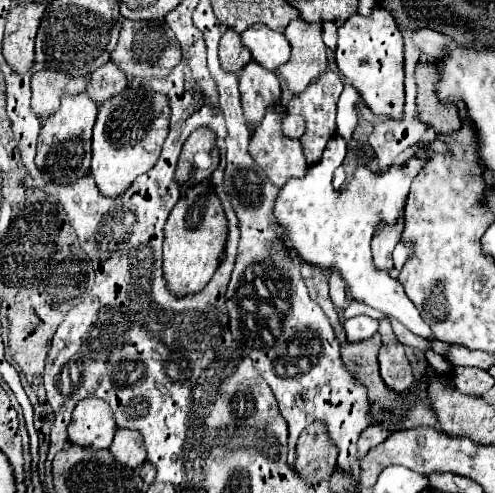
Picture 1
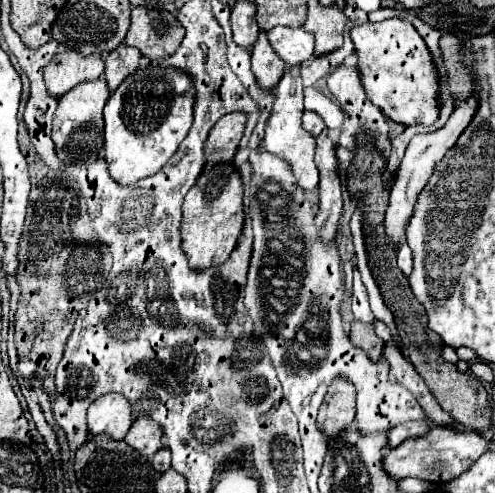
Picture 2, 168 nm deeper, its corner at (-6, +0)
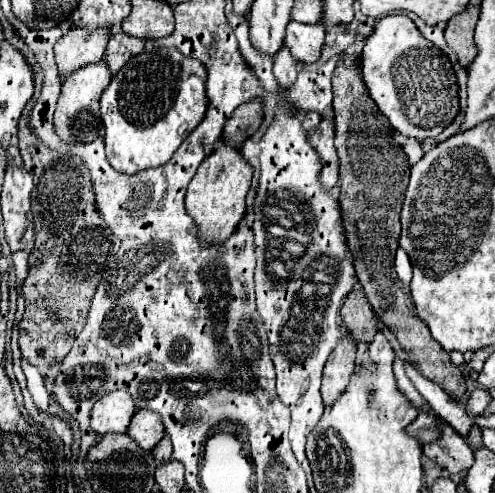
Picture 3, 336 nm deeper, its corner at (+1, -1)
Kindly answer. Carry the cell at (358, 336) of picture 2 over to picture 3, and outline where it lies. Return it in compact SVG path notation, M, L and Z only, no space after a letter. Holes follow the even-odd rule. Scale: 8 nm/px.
M356 288L346 296L346 302L342 306L342 322L356 342L362 340L368 344L378 332L376 314L370 302L366 300L362 288Z

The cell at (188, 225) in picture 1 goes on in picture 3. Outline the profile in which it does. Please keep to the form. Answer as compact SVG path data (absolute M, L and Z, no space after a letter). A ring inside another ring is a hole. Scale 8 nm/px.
M222 142L210 156L204 158L186 194L186 210L196 220L202 242L224 242L224 238L232 234L232 230L246 212L246 194L252 184L250 180L252 166L234 146Z

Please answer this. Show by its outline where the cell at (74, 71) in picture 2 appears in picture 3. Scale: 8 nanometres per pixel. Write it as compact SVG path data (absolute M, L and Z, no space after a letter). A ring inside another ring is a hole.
M72 28L68 30L54 46L60 76L68 76L80 66L100 62L104 56L108 38L110 38L108 28L96 28L96 30Z

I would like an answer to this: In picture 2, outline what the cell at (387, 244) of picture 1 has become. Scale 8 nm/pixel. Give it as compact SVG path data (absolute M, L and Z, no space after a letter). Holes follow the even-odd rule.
M475 93L467 99L467 101L461 101L455 111L451 113L451 117L447 119L447 123L437 129L437 131L431 131L431 133L423 133L423 135L415 135L409 145L407 145L407 151L405 151L405 157L395 173L395 181L391 185L391 191L389 191L389 205L385 209L385 219L383 219L383 227L385 227L385 233L389 237L389 241L399 247L399 243L403 241L405 237L405 227L413 215L413 209L417 205L417 199L419 199L419 193L421 189L427 185L435 165L445 157L445 153L457 143L459 135L463 133L463 129L469 125L471 121L471 113L475 113Z

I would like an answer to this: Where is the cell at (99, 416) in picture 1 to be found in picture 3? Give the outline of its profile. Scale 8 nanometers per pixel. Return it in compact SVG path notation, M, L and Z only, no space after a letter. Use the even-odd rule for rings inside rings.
M116 390L100 398L92 408L92 430L98 434L128 430L128 424L136 412L134 400L128 392Z

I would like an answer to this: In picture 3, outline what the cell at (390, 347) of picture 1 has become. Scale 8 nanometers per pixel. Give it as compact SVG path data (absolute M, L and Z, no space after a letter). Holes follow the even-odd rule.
M440 422L440 430L442 438L424 444L424 454L440 468L448 470L450 474L464 474L474 464L474 452L462 440L462 436L456 430L452 430L448 424Z

